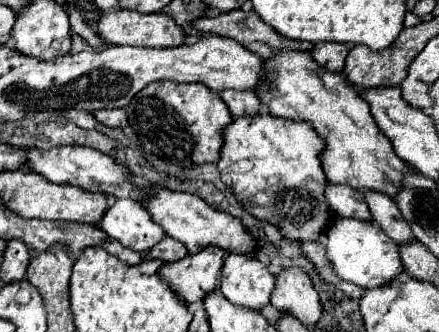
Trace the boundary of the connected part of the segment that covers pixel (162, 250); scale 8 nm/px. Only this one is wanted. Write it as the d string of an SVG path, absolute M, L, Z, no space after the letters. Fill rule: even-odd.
M165 236L163 242L157 244L155 248L151 248L151 252L149 252L149 258L159 258L165 262L177 262L185 256L187 256L187 248L181 242L173 240L171 236Z

